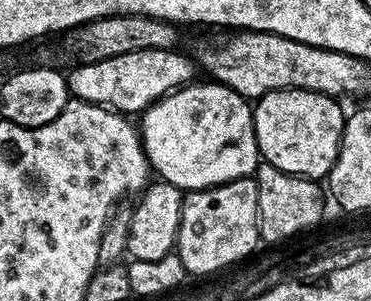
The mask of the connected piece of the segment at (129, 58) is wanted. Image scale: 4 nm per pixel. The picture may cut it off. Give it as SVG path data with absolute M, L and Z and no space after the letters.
M176 49L144 50L127 52L127 56L115 56L111 60L82 61L77 64L81 66L68 71L69 93L73 98L82 98L84 102L94 102L97 106L108 106L110 110L116 110L126 116L140 115L160 98L194 81L194 59L184 58L177 53Z

